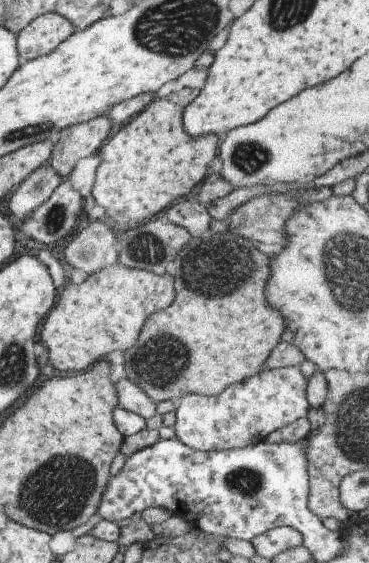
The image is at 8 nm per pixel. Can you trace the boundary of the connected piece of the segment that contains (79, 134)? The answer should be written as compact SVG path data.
M108 114L64 128L60 132L60 138L52 148L48 161L58 178L66 176L78 160L92 156L100 148L111 129L110 120L106 116Z

